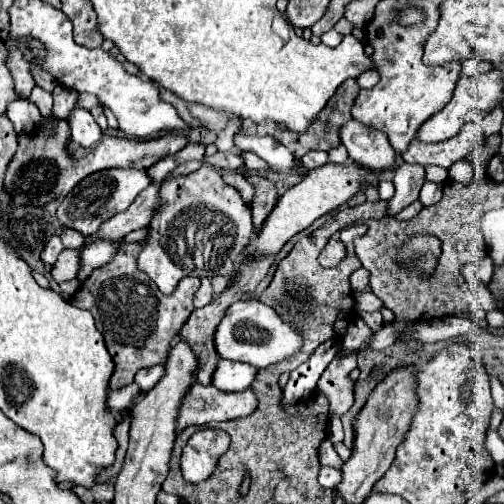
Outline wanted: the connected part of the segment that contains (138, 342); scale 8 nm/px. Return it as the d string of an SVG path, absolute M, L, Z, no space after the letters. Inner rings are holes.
M143 241L122 244L118 253L114 253L114 259L108 265L94 269L94 273L70 299L74 307L86 309L94 315L96 327L104 335L108 353L114 361L110 389L130 385L140 369L166 361L172 339L194 311L192 297L200 287L200 279L184 277L172 295L160 293L154 281L150 281L150 277L136 267L136 257L143 244Z

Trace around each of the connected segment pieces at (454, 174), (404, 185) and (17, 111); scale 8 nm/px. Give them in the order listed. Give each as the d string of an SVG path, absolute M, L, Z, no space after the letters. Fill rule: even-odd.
M462 159L462 161L458 161L458 163L454 163L454 165L450 167L448 175L450 175L450 179L454 179L454 181L460 181L460 183L464 183L464 185L470 185L474 173L472 173L470 161L468 161L468 159Z
M400 163L398 169L392 175L392 183L396 187L394 197L388 201L386 217L396 217L404 207L414 203L418 199L420 187L424 183L424 167L422 165L410 165Z
M16 99L16 101L12 101L12 105L8 109L10 109L10 115L6 115L6 117L12 121L18 135L38 129L42 115L38 113L38 107L32 101Z

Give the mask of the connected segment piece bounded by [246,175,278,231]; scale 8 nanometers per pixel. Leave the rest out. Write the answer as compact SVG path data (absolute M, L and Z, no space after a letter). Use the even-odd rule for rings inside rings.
M246 175L246 181L252 183L256 189L250 207L252 207L252 221L254 221L254 227L258 231L264 225L270 211L274 209L276 201L278 201L278 193L276 193L274 183L260 177L260 175Z

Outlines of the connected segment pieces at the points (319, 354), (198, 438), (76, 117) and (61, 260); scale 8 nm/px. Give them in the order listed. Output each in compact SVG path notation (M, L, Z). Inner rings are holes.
M326 341L326 345L320 345L306 363L296 367L290 373L290 379L284 387L284 399L288 403L296 403L296 401L304 401L306 397L310 397L316 389L318 377L330 365L336 351L338 351L338 343L336 341Z
M200 429L188 439L182 457L180 469L182 477L190 483L200 483L212 475L218 465L218 457L226 453L230 445L230 437L218 429Z
M74 107L68 117L68 123L72 129L72 141L76 141L82 147L92 147L102 137L102 129L98 127L90 111L84 107Z
M64 249L50 273L52 273L52 277L54 277L56 283L62 283L62 281L76 279L78 269L80 269L80 251Z

